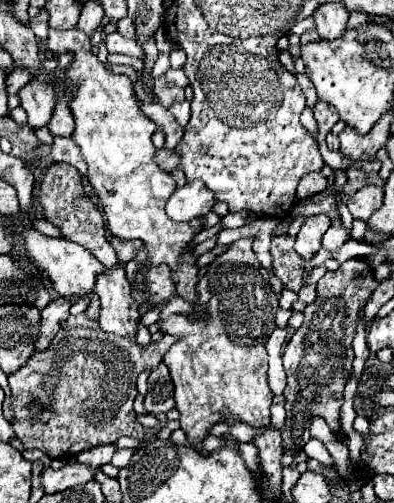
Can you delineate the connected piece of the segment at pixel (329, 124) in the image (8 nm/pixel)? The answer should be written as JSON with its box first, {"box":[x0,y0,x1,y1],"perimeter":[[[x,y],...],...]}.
{"box":[314,101,338,145],"perimeter":[[[318,101],[314,105],[314,119],[318,123],[318,135],[316,135],[316,141],[318,145],[326,145],[324,137],[330,133],[330,129],[338,123],[338,117],[336,117],[336,111],[330,109],[326,103]]]}

